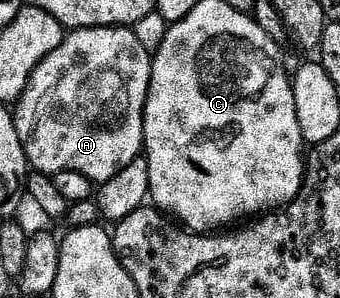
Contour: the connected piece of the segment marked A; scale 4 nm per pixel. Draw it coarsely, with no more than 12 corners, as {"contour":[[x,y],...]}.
{"contour":[[76,28],[16,116],[34,172],[111,180],[143,151],[151,49]]}

